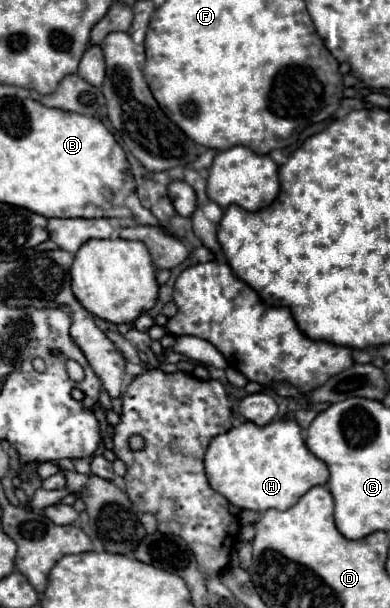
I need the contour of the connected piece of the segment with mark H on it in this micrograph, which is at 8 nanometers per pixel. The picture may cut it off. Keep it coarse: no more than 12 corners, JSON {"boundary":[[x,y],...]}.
{"boundary":[[295,420],[243,422],[205,454],[233,506],[291,508],[329,480]]}

